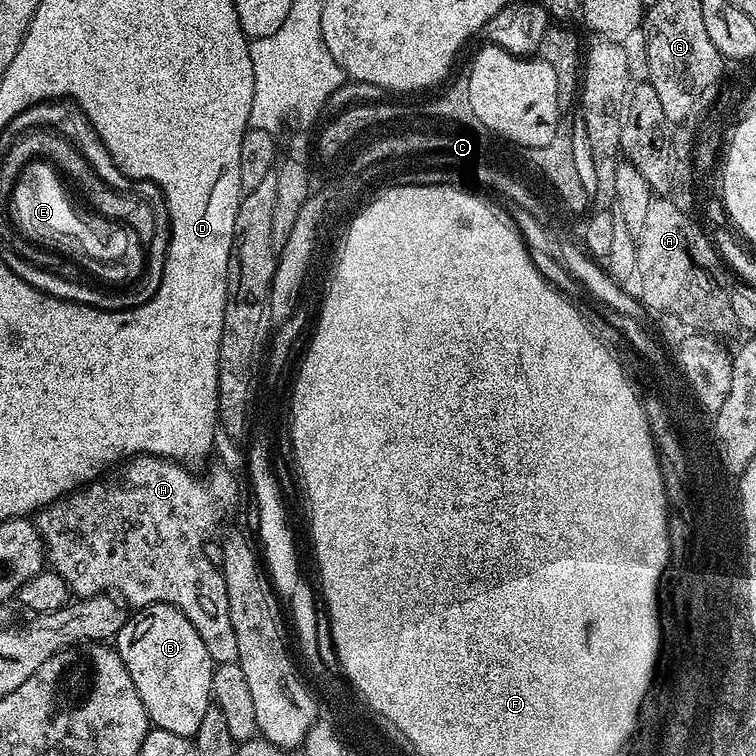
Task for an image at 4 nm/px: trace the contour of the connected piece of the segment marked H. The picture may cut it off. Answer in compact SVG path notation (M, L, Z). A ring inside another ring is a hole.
M134 456L130 460L125 460L119 466L107 471L104 475L92 480L83 488L78 488L74 492L68 493L62 500L56 500L52 504L46 505L35 513L34 523L40 537L44 543L47 563L51 571L57 572L66 582L69 593L73 597L81 598L87 596L115 594L129 609L135 610L145 608L151 604L169 604L182 614L198 630L198 638L206 645L206 650L210 650L210 658L213 665L218 664L235 664L238 658L238 637L234 634L234 625L230 622L230 598L226 598L226 582L224 575L221 574L219 567L210 557L204 553L204 540L208 540L216 532L216 527L220 524L220 519L224 516L224 511L232 504L232 499L236 496L237 477L232 476L221 466L214 467L209 474L208 480L203 480L200 476L195 476L191 467L185 466L174 460L164 460L161 456Z

